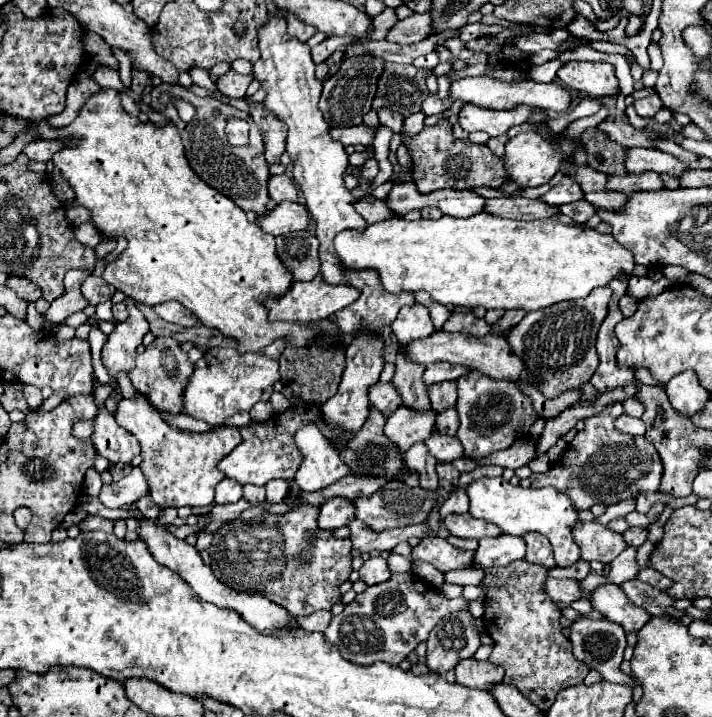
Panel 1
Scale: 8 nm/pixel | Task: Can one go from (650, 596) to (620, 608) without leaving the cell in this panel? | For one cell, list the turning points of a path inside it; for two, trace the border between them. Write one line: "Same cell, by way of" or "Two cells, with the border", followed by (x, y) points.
Two cells, with the border (619, 585), (621, 587), (621, 590), (626, 594), (628, 601), (630, 603), (634, 603), (636, 607), (644, 608), (646, 611), (648, 611), (651, 617)

